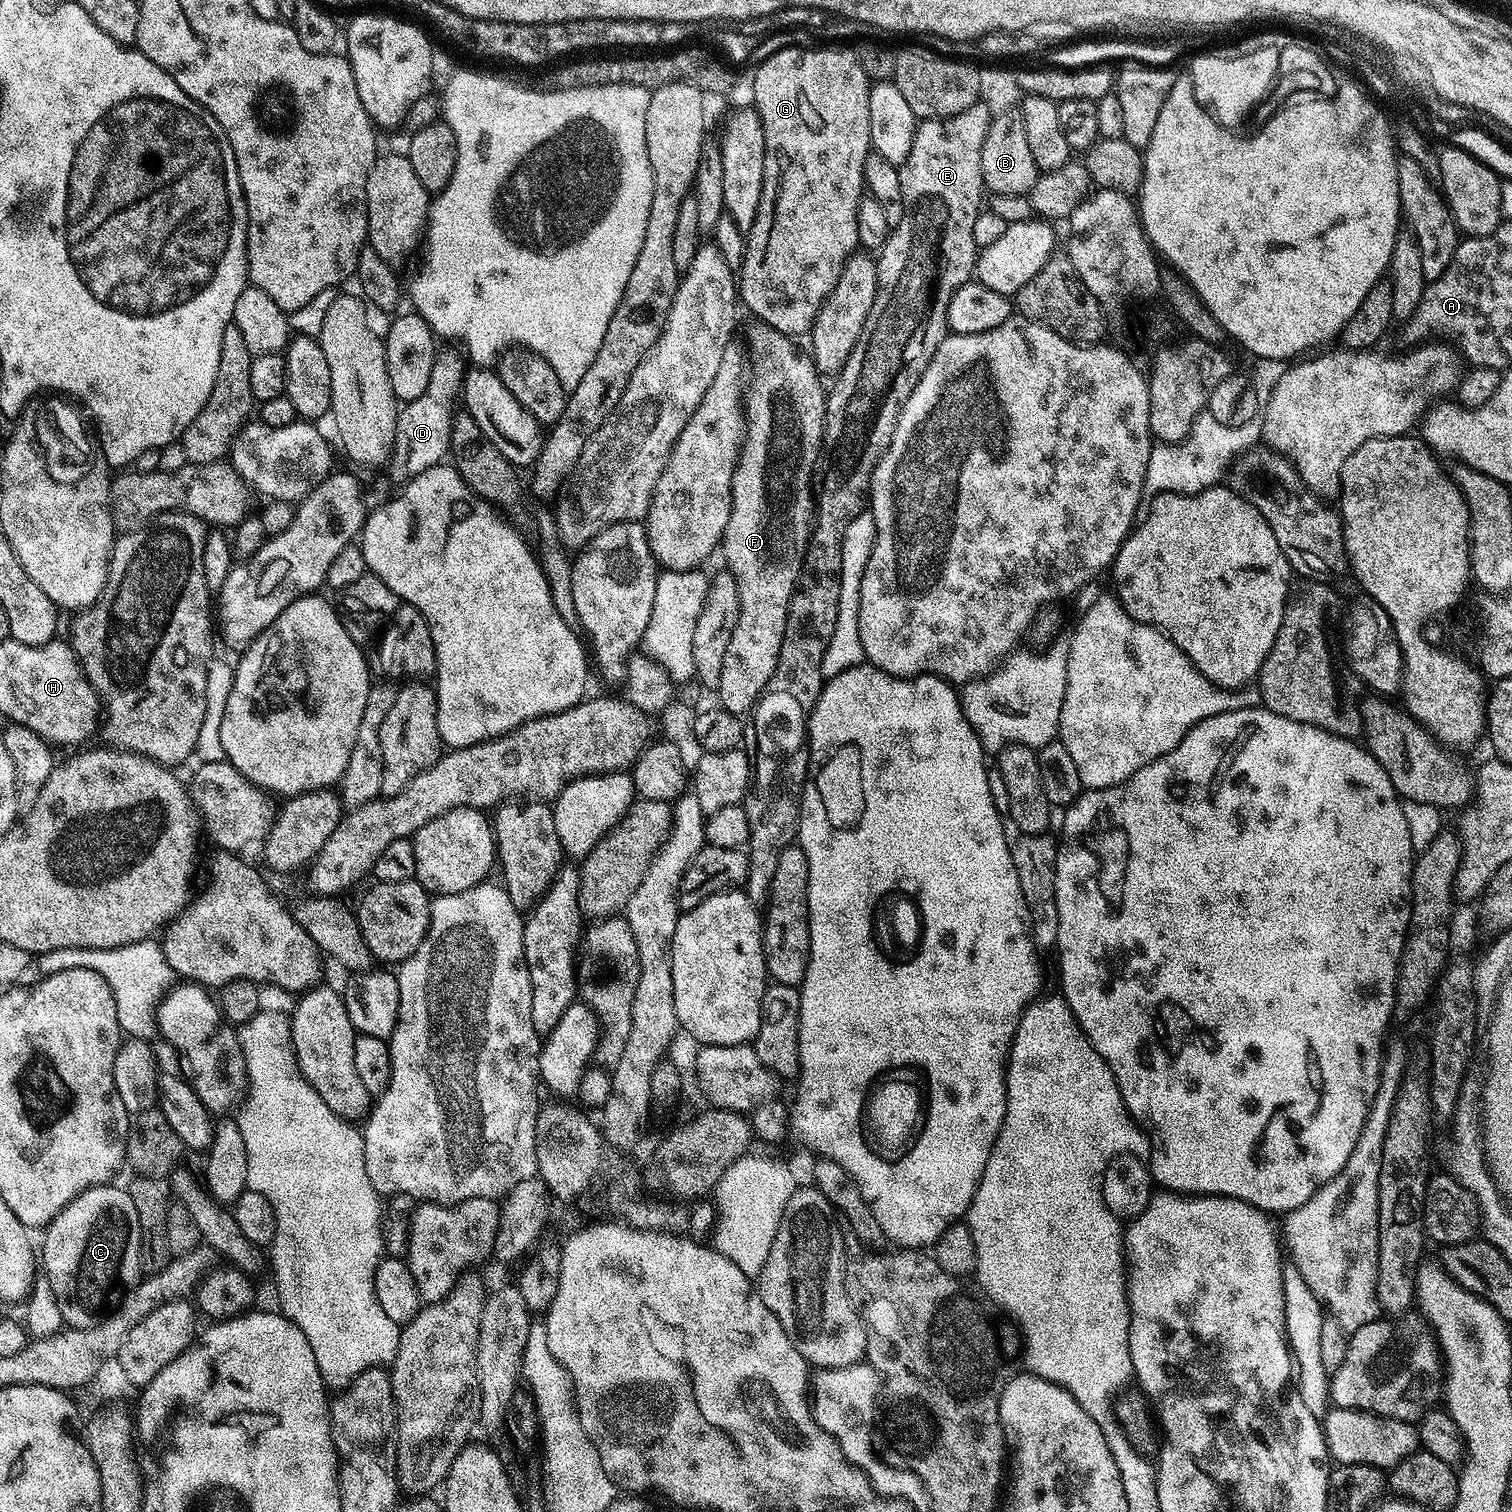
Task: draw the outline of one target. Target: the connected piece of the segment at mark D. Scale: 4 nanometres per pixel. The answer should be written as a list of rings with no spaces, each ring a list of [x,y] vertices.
[[[437,355],[434,370],[430,370],[430,383],[426,385],[426,390],[419,398],[407,401],[399,409],[392,455],[388,457],[386,465],[388,476],[396,486],[407,484],[415,476],[422,474],[422,470],[430,470],[430,466],[441,463],[449,455],[452,417],[462,392],[466,371],[465,357],[460,356]]]

